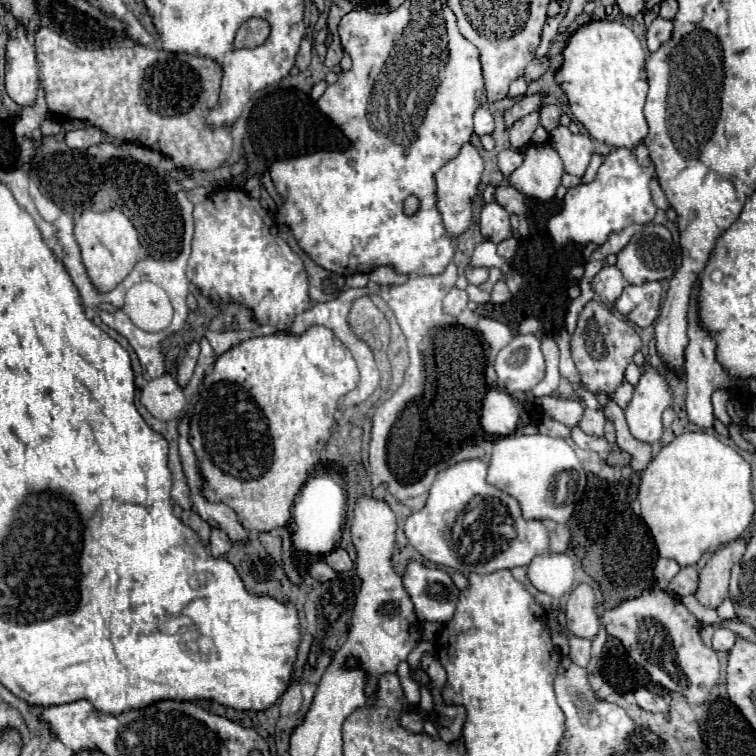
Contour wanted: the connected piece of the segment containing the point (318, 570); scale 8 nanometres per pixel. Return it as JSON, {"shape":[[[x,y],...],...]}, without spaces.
{"shape":[[[318,560],[318,562],[314,562],[310,566],[310,576],[314,580],[318,580],[318,582],[330,582],[330,580],[336,578],[336,572],[328,564],[324,564],[322,560]]]}

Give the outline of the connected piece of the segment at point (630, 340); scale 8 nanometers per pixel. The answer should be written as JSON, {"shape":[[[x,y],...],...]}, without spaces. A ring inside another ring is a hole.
{"shape":[[[590,300],[580,312],[576,332],[572,334],[572,358],[580,372],[584,386],[590,392],[606,392],[612,394],[620,382],[624,380],[624,370],[632,362],[634,352],[642,346],[640,336],[634,326],[630,326],[622,316],[616,316],[604,304]]]}

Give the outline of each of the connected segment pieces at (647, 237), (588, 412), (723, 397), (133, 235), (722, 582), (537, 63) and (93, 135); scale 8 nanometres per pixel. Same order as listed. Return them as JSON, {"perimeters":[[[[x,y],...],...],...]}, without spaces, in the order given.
{"perimeters":[[[[648,224],[648,226],[644,226],[644,230],[636,232],[630,238],[626,248],[618,254],[618,264],[616,266],[620,268],[620,272],[624,274],[628,284],[644,284],[644,282],[652,282],[652,280],[672,278],[672,274],[676,272],[676,256],[670,250],[674,250],[670,230],[666,226]]],[[[586,408],[586,410],[584,410],[584,416],[582,416],[582,420],[580,420],[578,426],[580,426],[586,434],[602,436],[602,434],[604,434],[604,424],[606,424],[604,408],[598,408],[598,410]]],[[[716,390],[712,394],[712,406],[714,406],[714,416],[722,422],[722,424],[730,424],[730,416],[726,412],[726,404],[730,400],[730,394],[726,390]]],[[[92,210],[84,212],[74,226],[74,238],[80,246],[86,274],[98,292],[114,290],[132,272],[134,264],[138,262],[138,257],[141,257],[141,260],[144,258],[157,260],[158,258],[158,254],[148,256],[148,252],[154,252],[154,250],[146,250],[140,244],[140,234],[134,230],[132,222],[120,210],[108,210],[102,214],[92,212]]],[[[736,538],[728,544],[720,544],[720,548],[712,554],[706,566],[700,570],[700,586],[696,590],[696,598],[710,608],[718,608],[728,596],[730,570],[734,562],[742,558],[746,550],[744,538]]],[[[532,60],[528,66],[526,66],[526,72],[524,72],[524,76],[526,76],[526,80],[528,82],[532,82],[532,80],[536,80],[536,78],[540,78],[542,74],[544,74],[544,70],[546,70],[546,64],[548,64],[548,60]]],[[[90,126],[84,130],[72,130],[66,134],[66,144],[70,148],[78,148],[78,150],[86,150],[94,144],[100,144],[102,140],[104,140],[104,136],[96,126]]]]}

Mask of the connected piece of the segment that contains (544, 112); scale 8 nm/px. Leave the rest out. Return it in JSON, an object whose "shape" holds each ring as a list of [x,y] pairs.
{"shape":[[[542,106],[538,110],[538,114],[540,114],[540,124],[548,132],[552,132],[558,126],[558,118],[560,118],[560,108],[558,106]]]}

